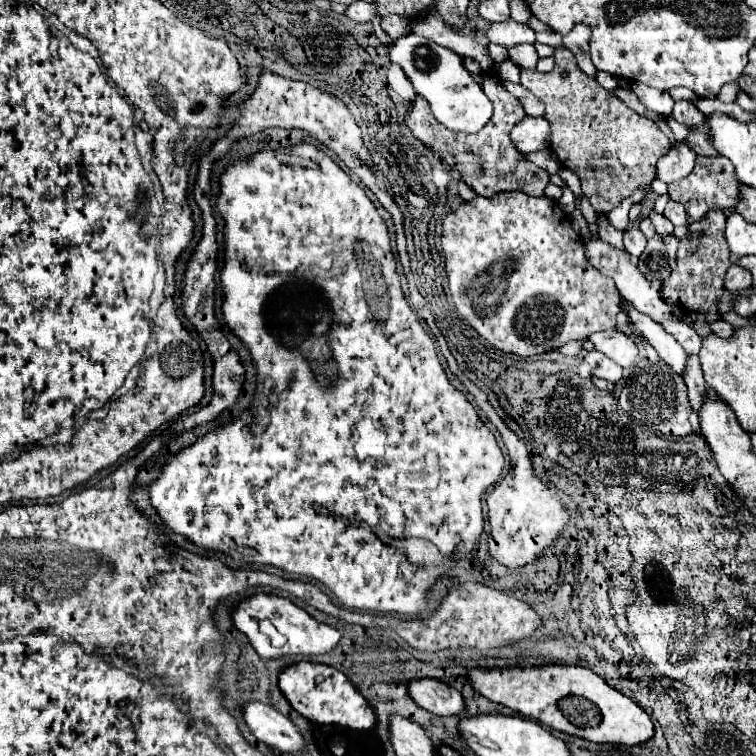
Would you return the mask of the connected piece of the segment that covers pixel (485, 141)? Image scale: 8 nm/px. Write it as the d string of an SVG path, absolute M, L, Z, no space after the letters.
M484 72L484 94L494 104L494 116L492 120L478 132L478 134L456 134L446 130L432 118L430 106L424 98L416 98L410 106L410 112L406 114L406 124L412 130L412 134L422 140L432 152L436 152L450 168L460 172L460 178L478 194L478 196L492 196L502 190L518 190L528 196L542 196L544 186L548 184L548 172L528 162L508 140L510 130L526 116L520 102L508 94L502 86L502 80L496 74Z

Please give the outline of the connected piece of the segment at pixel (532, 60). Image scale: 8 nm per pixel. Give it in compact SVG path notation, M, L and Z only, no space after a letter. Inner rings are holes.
M522 44L510 50L510 60L518 66L518 68L534 68L538 62L538 54L534 44Z

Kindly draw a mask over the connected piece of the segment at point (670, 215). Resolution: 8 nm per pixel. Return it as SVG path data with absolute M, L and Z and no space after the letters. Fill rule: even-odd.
M672 200L668 202L668 206L666 206L666 210L664 210L664 216L666 216L674 226L684 226L686 220L688 220L684 206L678 204L678 202L672 202Z

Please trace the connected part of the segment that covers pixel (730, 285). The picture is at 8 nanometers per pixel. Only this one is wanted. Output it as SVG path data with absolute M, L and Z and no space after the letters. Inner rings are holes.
M732 264L726 278L724 278L724 288L732 294L740 294L742 290L746 290L750 286L752 286L752 276L748 274L748 270Z

